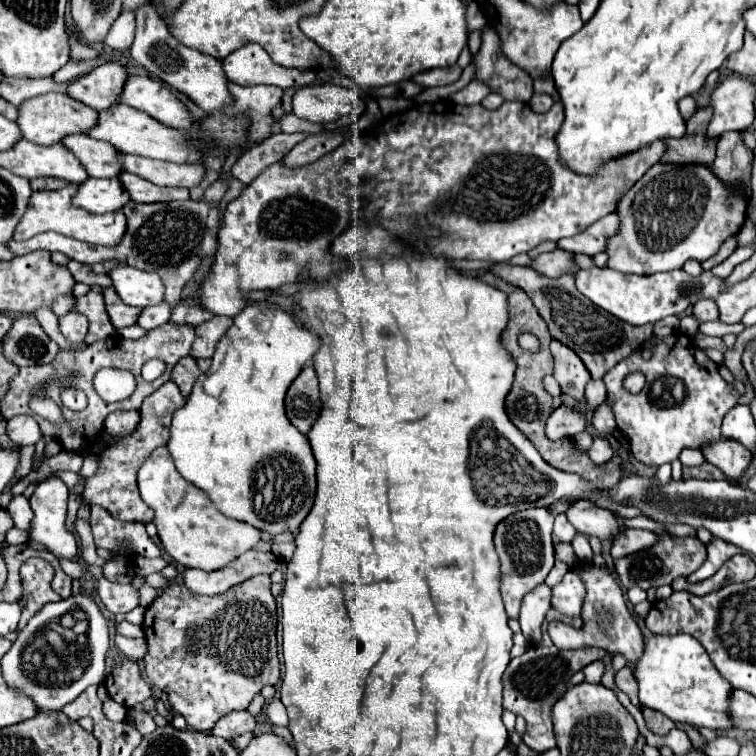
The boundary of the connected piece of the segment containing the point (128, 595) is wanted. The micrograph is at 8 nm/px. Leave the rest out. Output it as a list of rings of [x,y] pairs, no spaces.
[[[98,580],[98,596],[114,614],[126,614],[140,602],[140,592],[134,584],[116,584],[108,580]]]

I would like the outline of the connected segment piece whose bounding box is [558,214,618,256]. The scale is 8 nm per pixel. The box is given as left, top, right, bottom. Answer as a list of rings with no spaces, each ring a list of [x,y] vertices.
[[[608,214],[600,218],[596,224],[590,224],[584,232],[564,238],[558,242],[558,248],[572,252],[572,254],[588,254],[594,256],[598,252],[606,250],[606,238],[612,236],[618,228],[618,216]]]

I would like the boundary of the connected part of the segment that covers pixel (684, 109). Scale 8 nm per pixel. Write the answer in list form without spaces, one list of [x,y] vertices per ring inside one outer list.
[[[686,96],[686,98],[682,98],[678,102],[678,108],[680,108],[680,114],[684,116],[684,120],[688,120],[694,114],[694,110],[696,110],[696,102],[694,102],[692,96]]]

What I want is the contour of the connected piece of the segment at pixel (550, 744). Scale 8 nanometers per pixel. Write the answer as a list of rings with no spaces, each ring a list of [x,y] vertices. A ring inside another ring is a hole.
[[[534,644],[530,646],[522,656],[512,658],[502,684],[504,684],[504,708],[512,710],[516,716],[522,716],[526,720],[526,732],[522,740],[530,750],[550,750],[556,748],[556,736],[554,736],[554,724],[552,724],[552,706],[558,702],[558,698],[566,692],[570,678],[580,672],[584,666],[602,660],[608,652],[602,652],[602,648],[578,648],[578,650],[564,650],[564,652],[550,652],[550,644]]]

